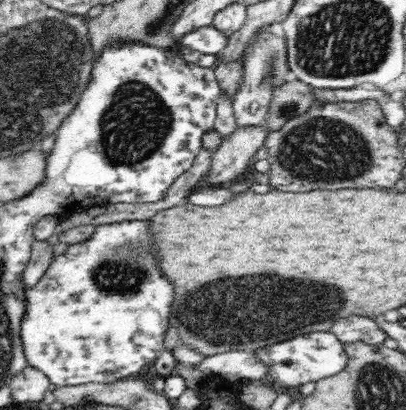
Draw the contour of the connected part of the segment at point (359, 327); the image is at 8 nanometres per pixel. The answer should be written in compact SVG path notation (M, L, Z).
M358 316L338 319L332 323L329 333L334 334L342 344L364 341L369 345L380 345L387 336L374 320Z

